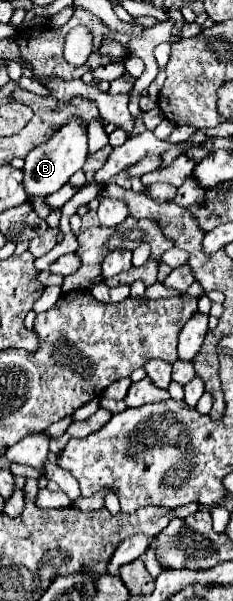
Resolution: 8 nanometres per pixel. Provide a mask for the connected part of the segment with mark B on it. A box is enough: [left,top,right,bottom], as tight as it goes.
[25,117,89,195]

